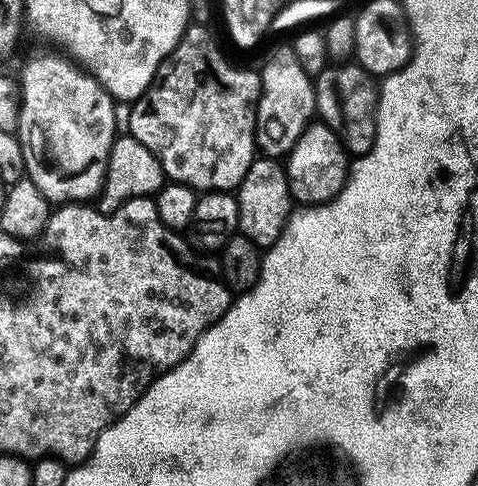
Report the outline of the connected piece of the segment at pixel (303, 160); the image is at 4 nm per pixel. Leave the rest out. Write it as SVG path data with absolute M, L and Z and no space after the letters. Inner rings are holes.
M311 123L296 139L284 161L290 196L299 206L322 205L344 187L352 161L340 139L327 125Z

